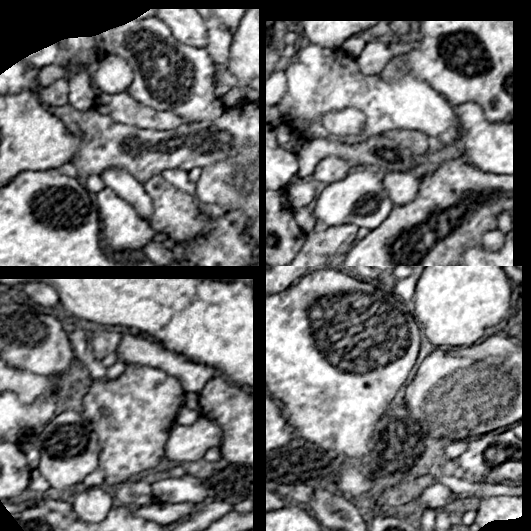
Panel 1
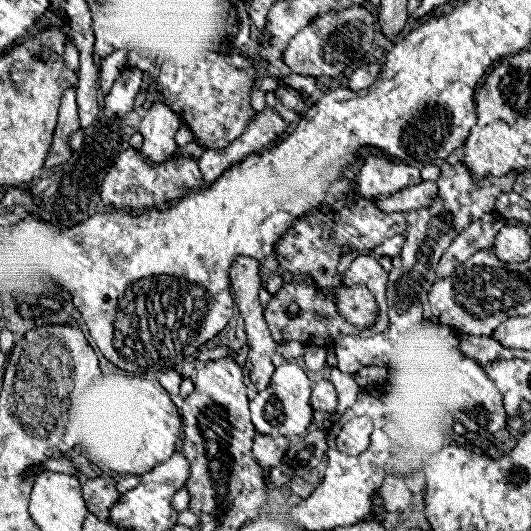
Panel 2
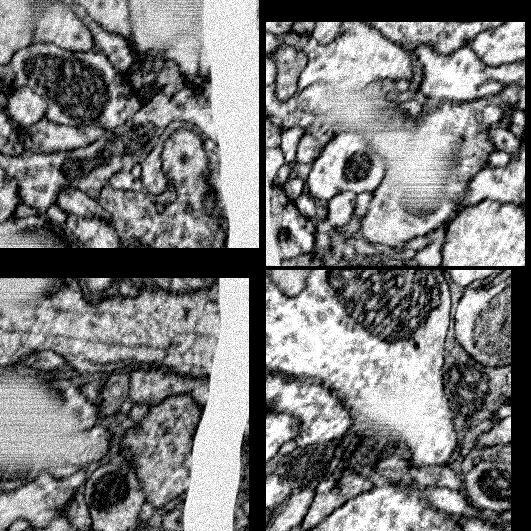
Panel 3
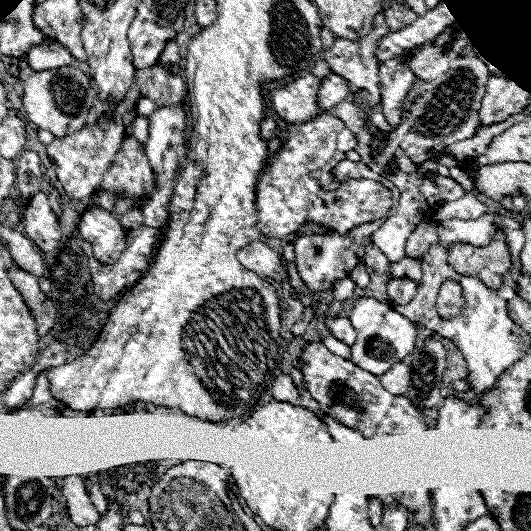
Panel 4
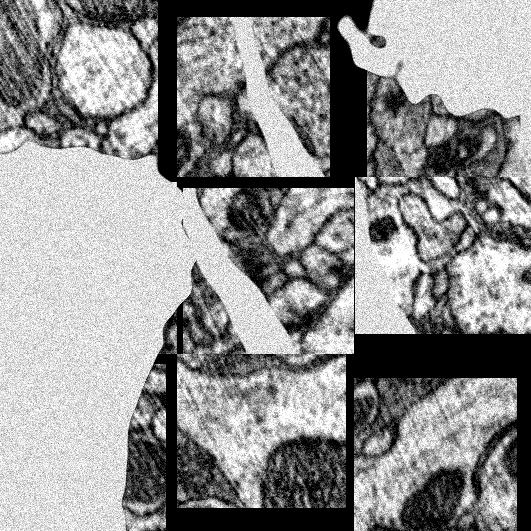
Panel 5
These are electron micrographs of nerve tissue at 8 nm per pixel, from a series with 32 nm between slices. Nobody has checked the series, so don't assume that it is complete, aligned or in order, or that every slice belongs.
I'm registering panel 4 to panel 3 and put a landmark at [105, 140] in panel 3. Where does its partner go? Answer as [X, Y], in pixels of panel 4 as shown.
[385, 131]

